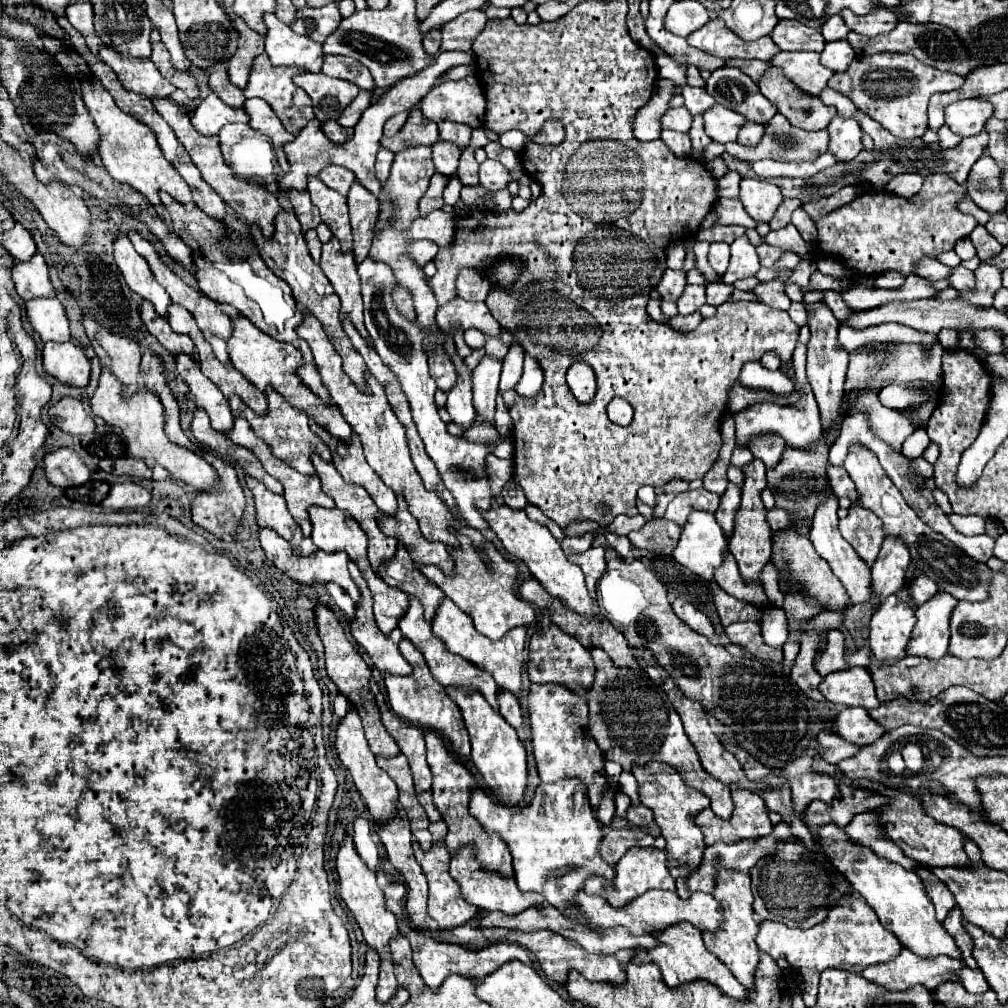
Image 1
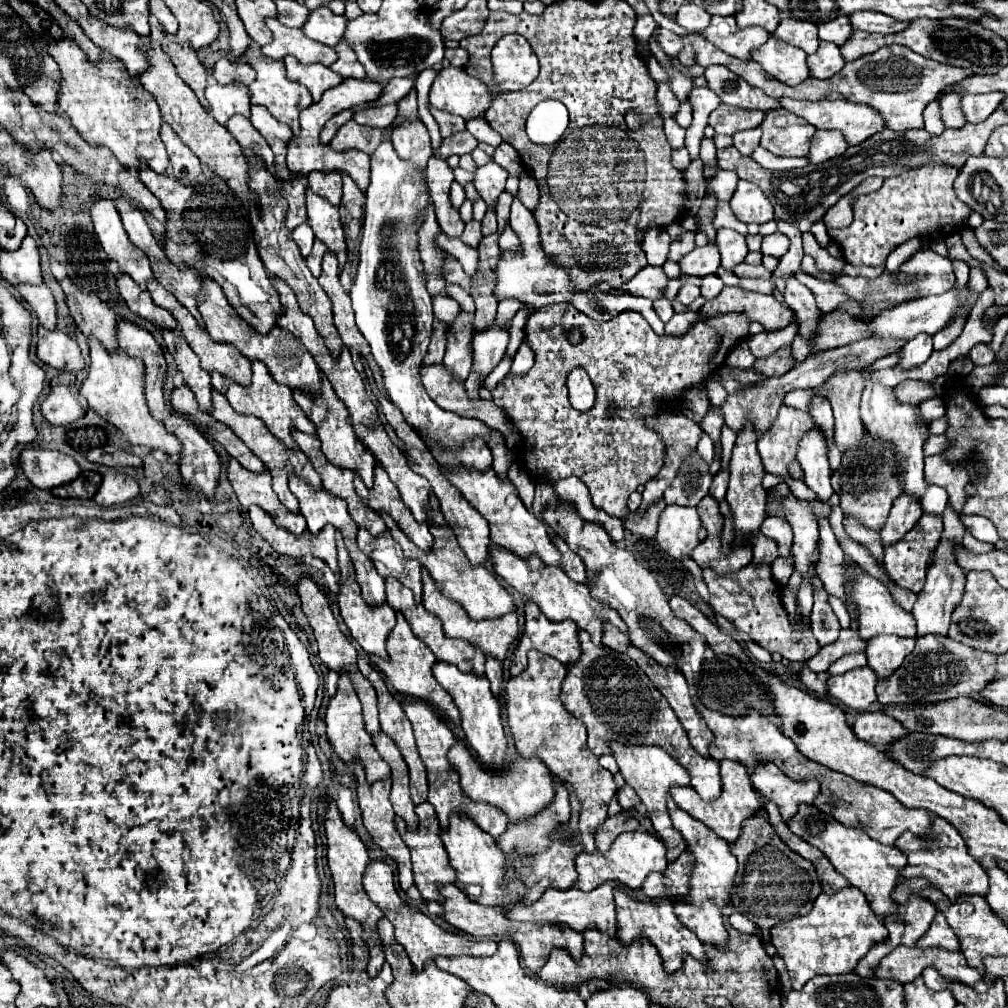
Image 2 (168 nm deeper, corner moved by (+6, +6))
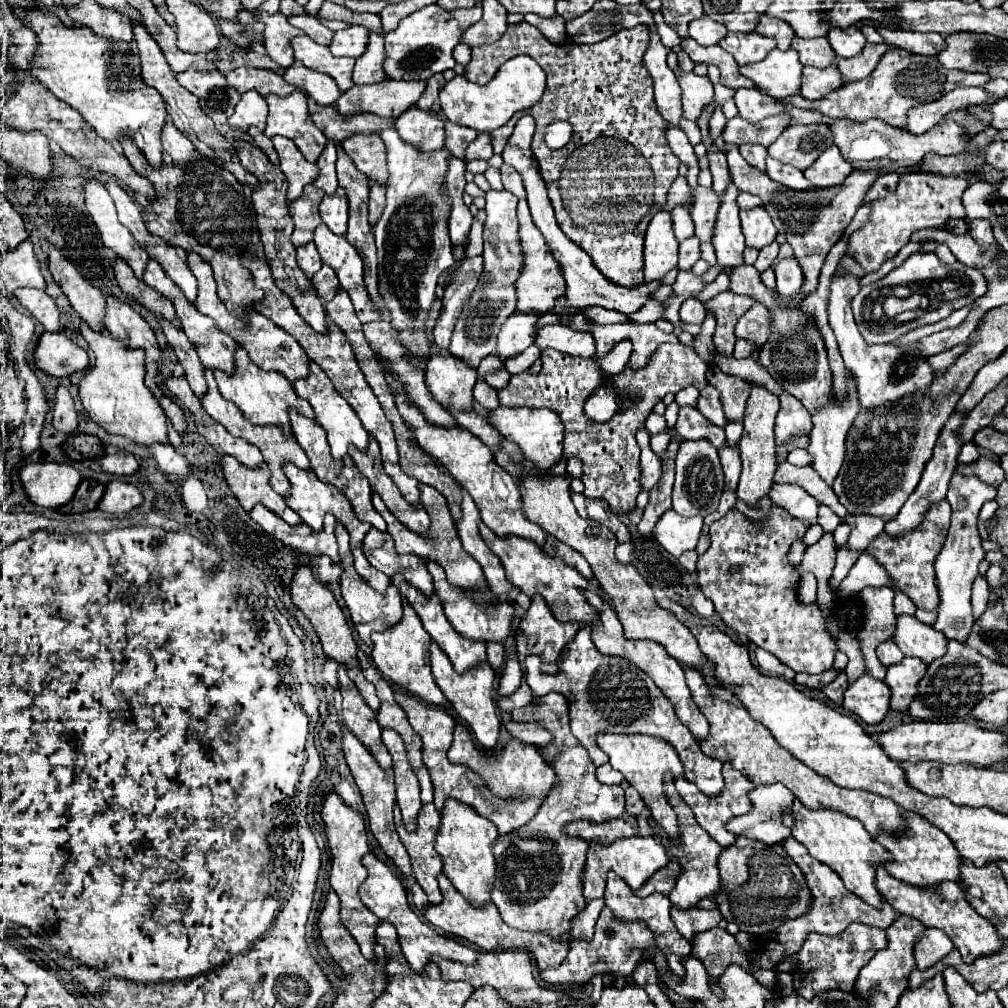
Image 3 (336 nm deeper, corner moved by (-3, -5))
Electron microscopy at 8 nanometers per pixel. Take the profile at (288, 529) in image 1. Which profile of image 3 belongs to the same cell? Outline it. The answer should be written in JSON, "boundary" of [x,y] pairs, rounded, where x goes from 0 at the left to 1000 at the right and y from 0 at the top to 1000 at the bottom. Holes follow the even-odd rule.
{"boundary":[[[228,451],[220,453],[218,459],[220,459],[220,467],[222,467],[226,483],[236,493],[236,497],[240,499],[240,503],[244,507],[248,507],[254,499],[260,499],[262,503],[272,507],[276,513],[280,513],[284,519],[300,519],[296,509],[292,509],[282,499],[282,493],[276,491],[268,483],[268,479],[266,479],[268,467],[266,467],[264,459],[258,459],[252,465],[248,465],[248,463],[244,465],[240,459],[236,459]]]}

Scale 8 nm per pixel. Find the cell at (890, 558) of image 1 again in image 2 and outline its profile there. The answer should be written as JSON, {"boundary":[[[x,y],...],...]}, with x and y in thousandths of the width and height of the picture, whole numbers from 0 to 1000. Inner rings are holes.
{"boundary":[[[894,490],[884,504],[884,510],[874,526],[874,540],[876,544],[882,544],[886,540],[890,540],[914,514],[914,502],[912,496],[900,490]]]}

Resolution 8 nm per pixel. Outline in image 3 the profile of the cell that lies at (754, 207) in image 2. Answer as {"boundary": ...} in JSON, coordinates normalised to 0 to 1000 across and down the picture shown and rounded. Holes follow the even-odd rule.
{"boundary":[[[760,207],[758,215],[734,215],[734,219],[736,219],[736,231],[740,235],[740,245],[756,247],[764,243],[772,231]]]}

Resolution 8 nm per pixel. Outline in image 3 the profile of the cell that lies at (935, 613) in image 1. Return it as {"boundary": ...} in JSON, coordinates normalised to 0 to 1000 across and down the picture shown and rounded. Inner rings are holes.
{"boundary":[[[946,469],[942,475],[942,485],[940,485],[940,497],[944,501],[944,521],[940,527],[940,533],[935,541],[935,547],[929,553],[929,578],[933,586],[933,600],[931,600],[931,614],[927,622],[935,626],[940,634],[946,636],[958,636],[958,630],[962,628],[962,622],[966,620],[964,614],[964,600],[962,600],[962,588],[964,588],[964,578],[970,572],[970,561],[976,555],[976,545],[974,545],[974,535],[970,529],[970,509],[978,497],[988,495],[990,483],[972,477],[966,471],[954,471]]]}

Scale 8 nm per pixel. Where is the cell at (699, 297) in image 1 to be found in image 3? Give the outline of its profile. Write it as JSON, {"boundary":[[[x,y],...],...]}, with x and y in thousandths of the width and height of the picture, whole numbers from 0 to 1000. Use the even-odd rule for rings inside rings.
{"boundary":[[[681,297],[681,301],[677,301],[675,305],[675,316],[679,320],[696,320],[700,316],[700,307],[692,297]]]}

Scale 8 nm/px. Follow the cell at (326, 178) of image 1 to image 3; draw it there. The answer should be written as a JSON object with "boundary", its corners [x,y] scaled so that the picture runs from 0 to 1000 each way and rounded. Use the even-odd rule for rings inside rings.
{"boundary":[[[335,186],[329,195],[321,195],[317,203],[317,215],[325,227],[333,233],[343,233],[345,225],[345,197],[343,191]]]}

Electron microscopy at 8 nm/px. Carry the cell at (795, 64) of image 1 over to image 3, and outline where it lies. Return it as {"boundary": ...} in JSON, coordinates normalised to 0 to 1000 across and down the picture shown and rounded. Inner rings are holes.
{"boundary":[[[766,49],[756,61],[734,66],[734,72],[750,82],[756,92],[768,98],[790,94],[796,82],[796,63],[788,49]]]}

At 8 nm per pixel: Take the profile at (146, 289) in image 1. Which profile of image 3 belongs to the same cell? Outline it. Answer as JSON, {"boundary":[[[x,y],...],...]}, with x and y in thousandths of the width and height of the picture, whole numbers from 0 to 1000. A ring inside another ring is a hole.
{"boundary":[[[85,180],[83,191],[85,191],[85,207],[91,213],[91,219],[95,221],[103,243],[107,247],[111,247],[113,251],[117,251],[131,265],[135,275],[141,277],[147,253],[133,239],[129,229],[117,219],[113,201],[111,201],[105,186],[97,180]]]}

